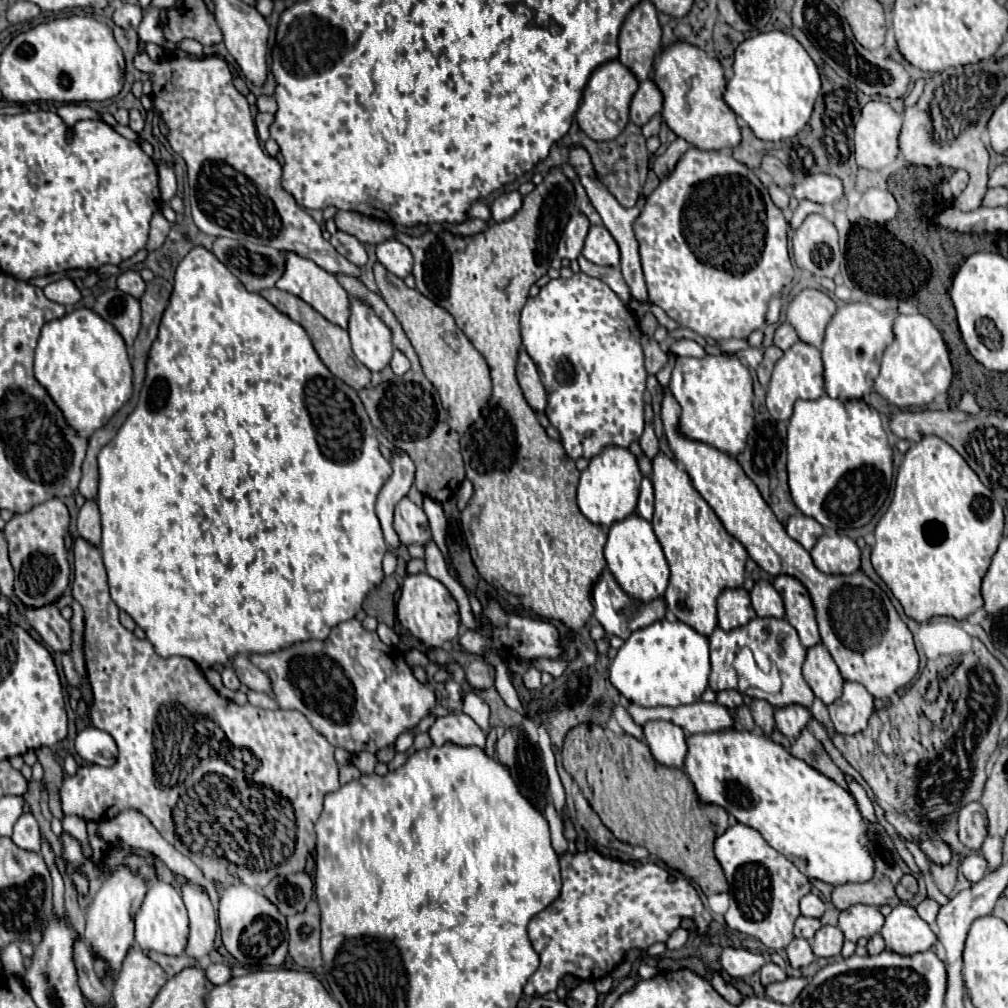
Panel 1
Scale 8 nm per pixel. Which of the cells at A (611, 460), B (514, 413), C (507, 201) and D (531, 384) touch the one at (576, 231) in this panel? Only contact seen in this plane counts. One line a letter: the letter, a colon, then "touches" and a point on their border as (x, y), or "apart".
A: apart
B: touches (562, 233)
C: apart
D: apart

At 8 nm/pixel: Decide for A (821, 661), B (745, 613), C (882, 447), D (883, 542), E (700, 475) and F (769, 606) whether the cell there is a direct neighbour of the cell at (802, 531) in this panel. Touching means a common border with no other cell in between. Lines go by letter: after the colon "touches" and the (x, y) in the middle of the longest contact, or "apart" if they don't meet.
A: apart
B: apart
C: touches (814, 519)
D: apart
E: touches (794, 540)
F: apart

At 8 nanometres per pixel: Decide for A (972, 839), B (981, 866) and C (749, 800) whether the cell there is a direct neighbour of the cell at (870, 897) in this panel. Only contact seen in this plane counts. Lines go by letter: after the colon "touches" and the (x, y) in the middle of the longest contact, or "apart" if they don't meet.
A: apart
B: apart
C: touches (870, 859)

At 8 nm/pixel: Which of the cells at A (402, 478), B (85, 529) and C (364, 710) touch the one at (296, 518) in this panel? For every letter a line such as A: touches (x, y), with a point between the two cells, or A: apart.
A: touches (375, 507)
B: touches (100, 522)
C: touches (304, 640)

